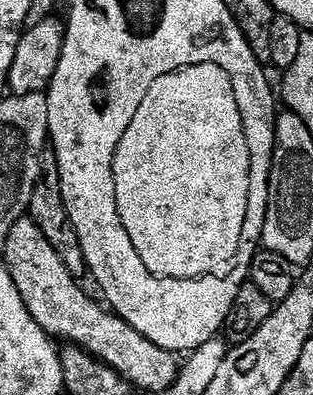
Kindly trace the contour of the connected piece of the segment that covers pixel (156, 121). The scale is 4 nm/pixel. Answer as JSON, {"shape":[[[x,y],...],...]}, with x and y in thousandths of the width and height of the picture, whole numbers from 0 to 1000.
{"shape":[[[652,159],[636,167],[569,172],[524,187],[518,197],[502,197],[486,210],[470,246],[457,246],[457,266],[444,266],[444,286],[431,286],[406,337],[393,337],[387,382],[399,387],[438,382],[441,408],[463,413],[454,423],[428,428],[425,453],[396,438],[377,441],[367,489],[380,549],[419,600],[419,620],[431,620],[457,671],[470,671],[476,689],[508,699],[511,706],[652,706],[658,696],[703,699],[728,689],[748,673],[744,653],[751,658],[760,653],[770,605],[783,595],[783,552],[796,547],[796,481],[802,478],[802,397],[789,387],[789,347],[776,337],[770,278],[757,263],[757,228],[748,225],[735,187],[719,175],[703,175],[700,165]]]}

